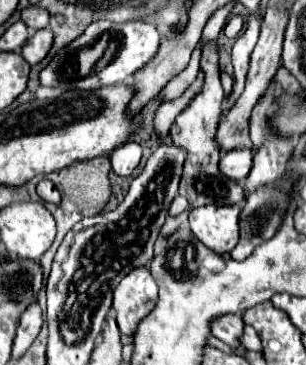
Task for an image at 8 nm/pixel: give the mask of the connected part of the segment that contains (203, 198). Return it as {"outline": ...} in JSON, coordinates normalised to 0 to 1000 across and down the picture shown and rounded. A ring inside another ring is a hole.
{"outline":[[[680,115],[660,137],[660,164],[654,186],[673,203],[673,225],[660,252],[634,268],[614,301],[601,301],[575,334],[556,351],[556,378],[562,395],[582,405],[608,411],[608,444],[601,444],[601,471],[588,493],[588,532],[621,553],[621,564],[673,564],[673,559],[706,559],[706,564],[765,564],[797,548],[797,521],[778,499],[739,488],[712,466],[712,438],[719,438],[719,411],[712,389],[699,378],[699,362],[712,356],[712,329],[725,312],[725,279],[732,279],[732,247],[719,230],[719,203],[712,203],[712,148],[706,148],[706,115]]]}

